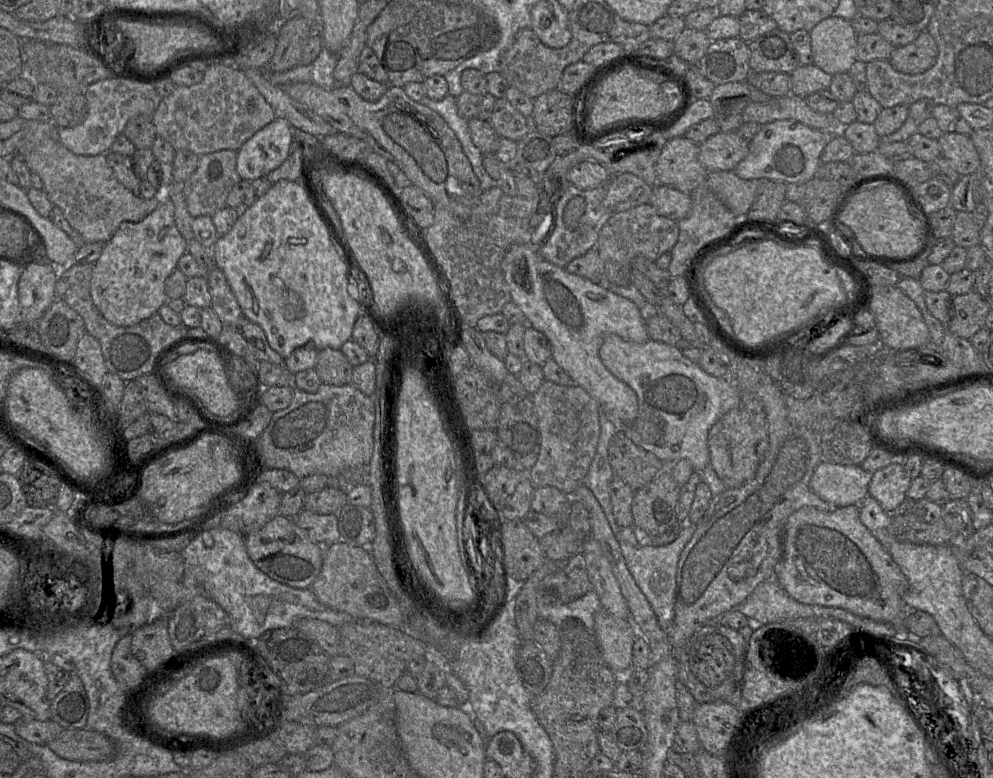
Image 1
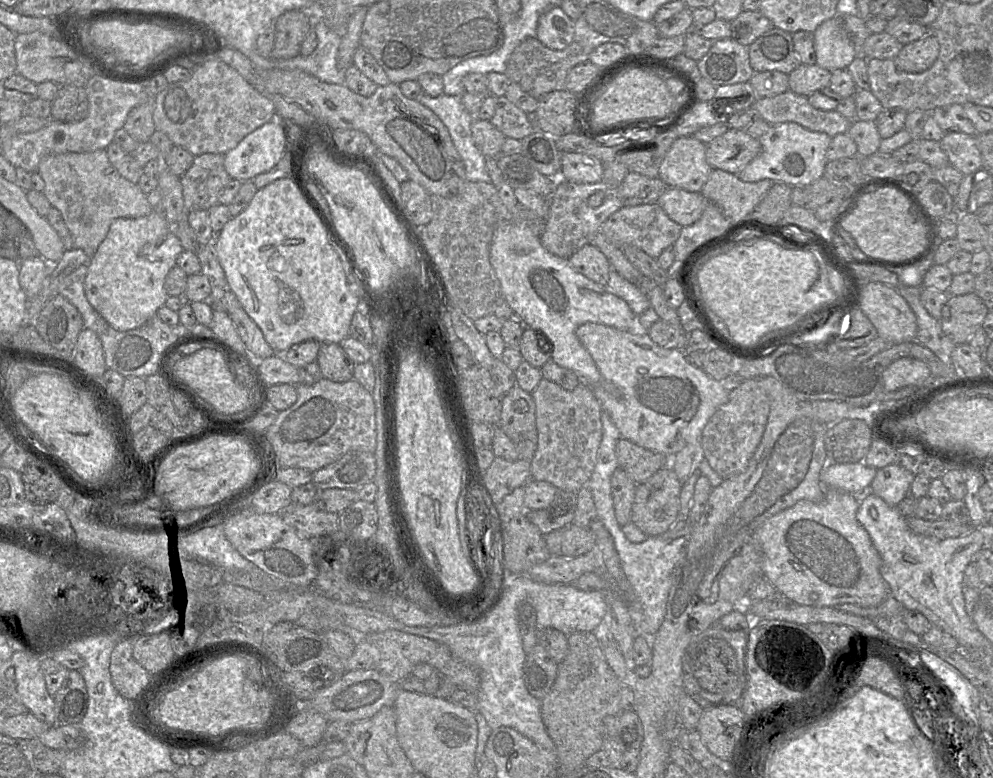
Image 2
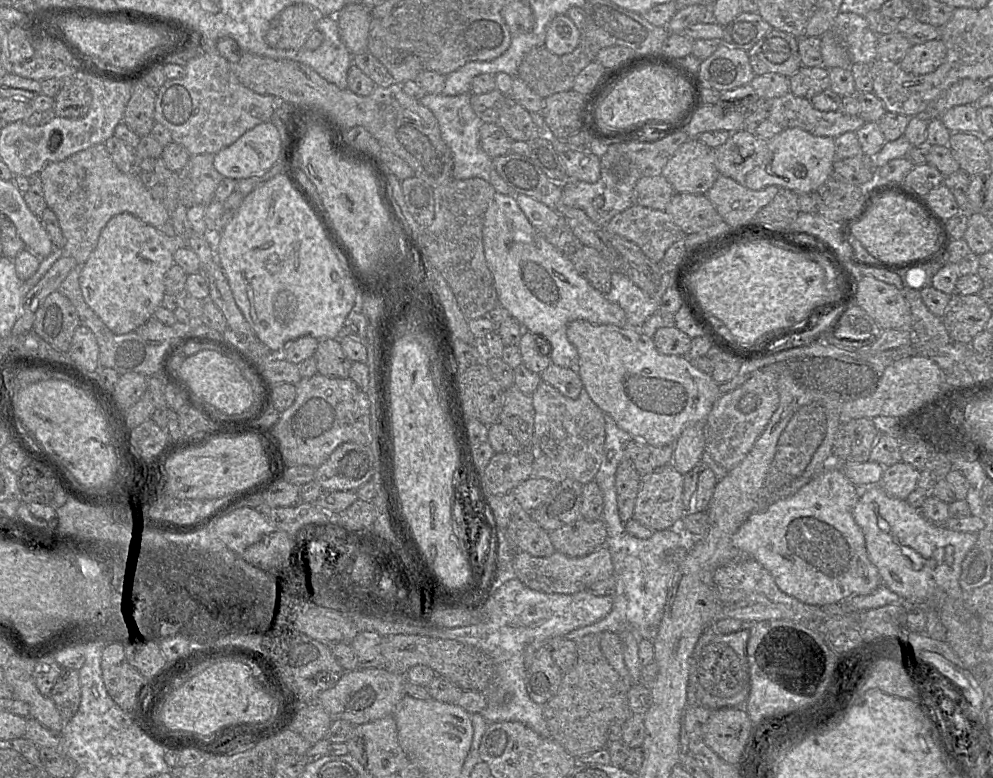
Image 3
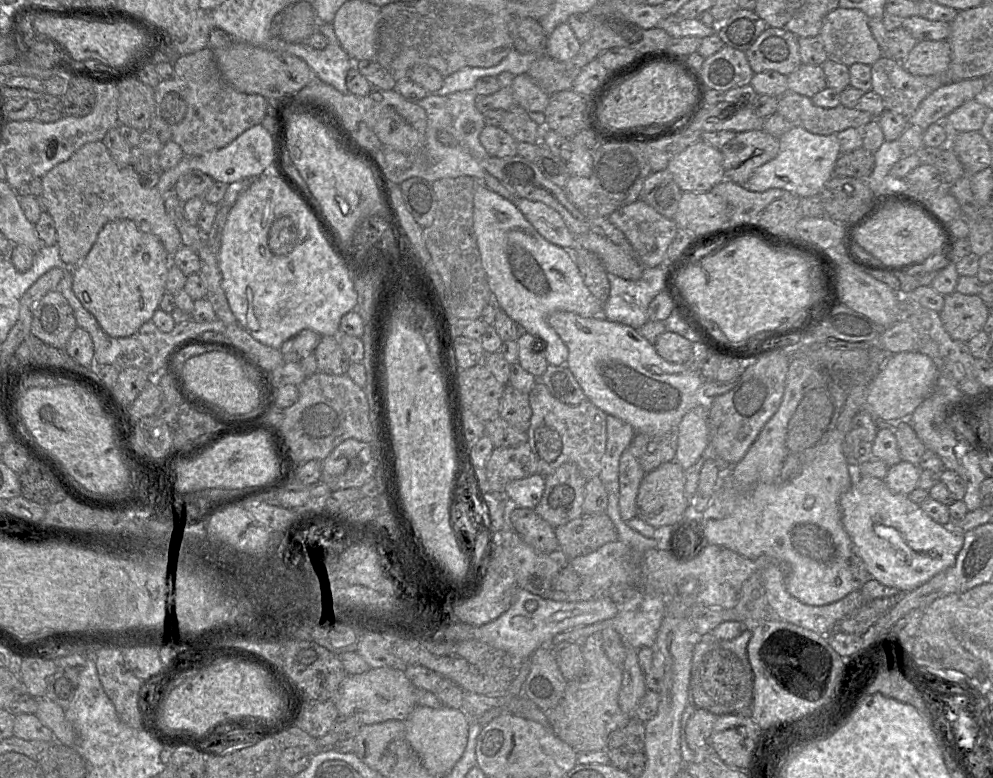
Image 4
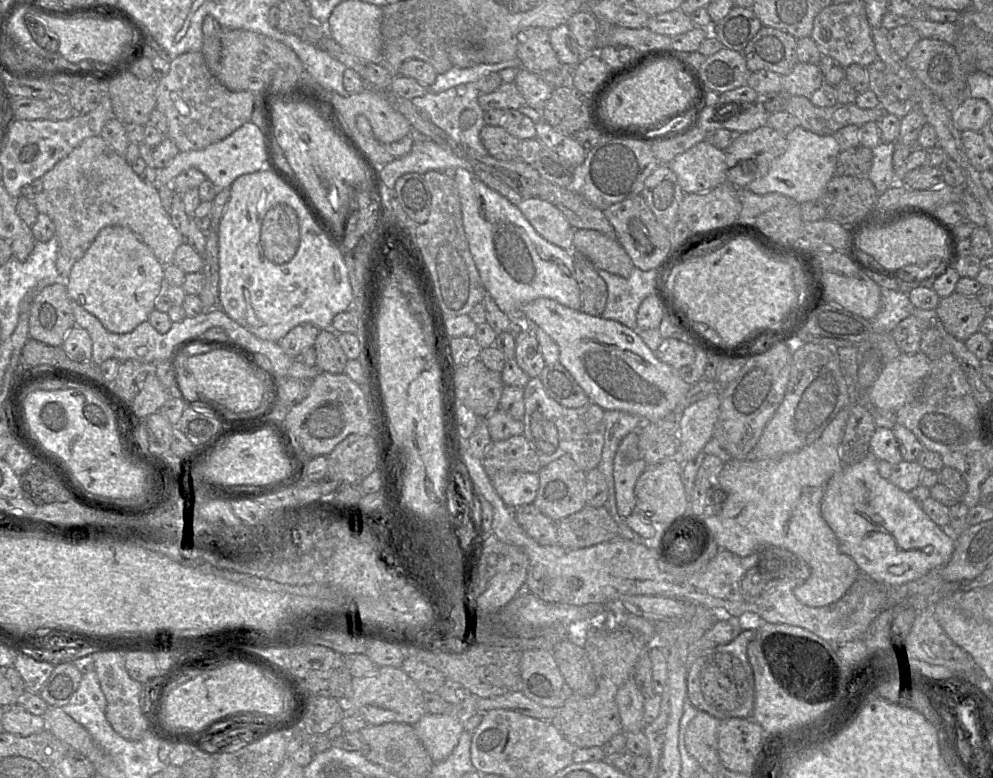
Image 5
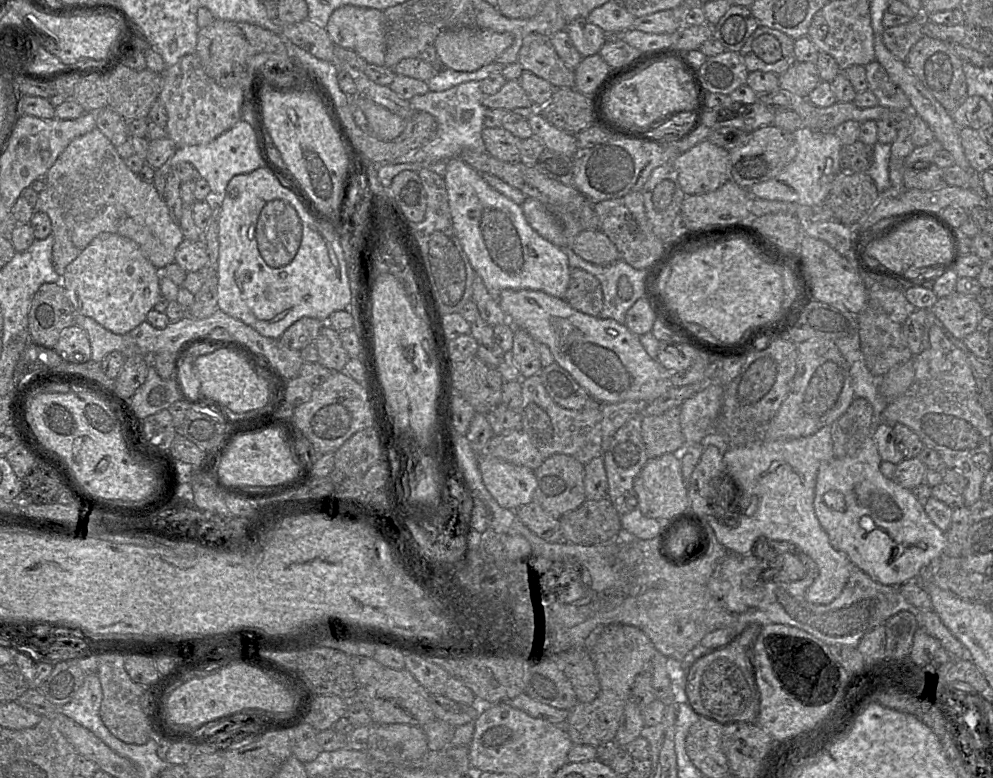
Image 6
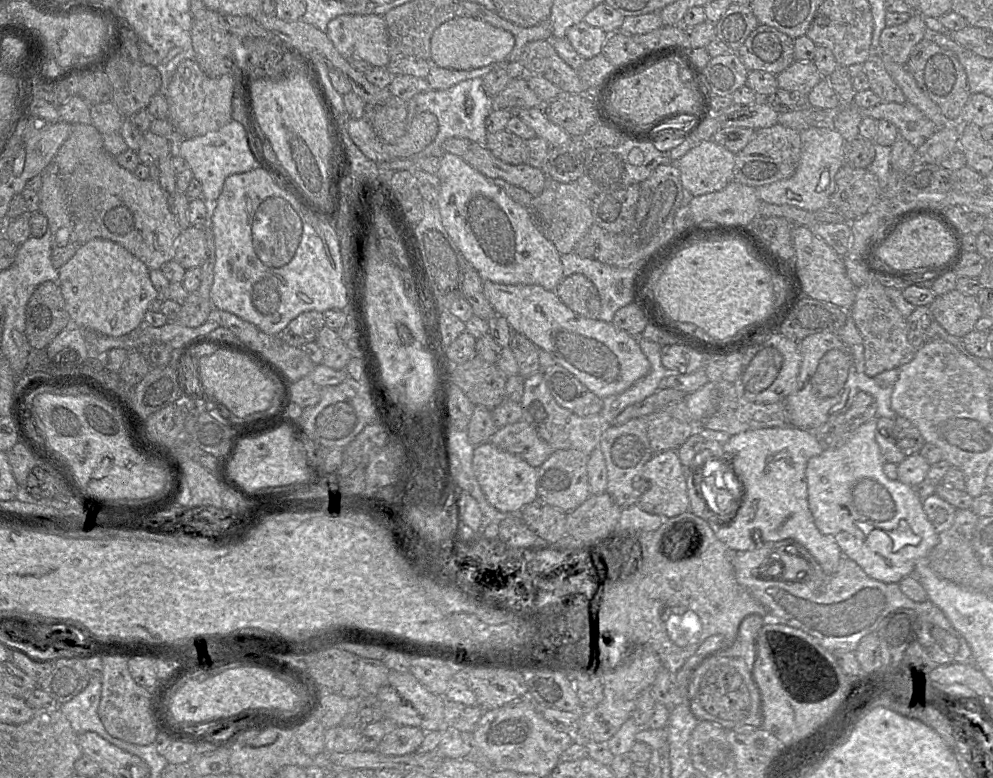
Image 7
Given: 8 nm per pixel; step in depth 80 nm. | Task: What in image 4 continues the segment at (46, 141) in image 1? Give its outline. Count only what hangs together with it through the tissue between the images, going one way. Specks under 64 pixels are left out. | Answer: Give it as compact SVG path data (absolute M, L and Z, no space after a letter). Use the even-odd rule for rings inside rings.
M102 141L89 142L76 150L69 159L59 163L42 178L40 203L53 218L57 245L63 266L74 268L88 254L103 226L110 221L119 219L132 220L148 229L163 244L170 256L182 246L181 236L175 223L165 211L163 196L156 187L146 188L142 185L140 175L132 165L119 166Z

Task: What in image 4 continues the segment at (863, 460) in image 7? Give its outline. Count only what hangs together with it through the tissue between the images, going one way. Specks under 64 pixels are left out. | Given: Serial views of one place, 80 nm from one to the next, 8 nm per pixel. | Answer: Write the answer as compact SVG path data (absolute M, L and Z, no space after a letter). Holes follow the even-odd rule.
M858 476L858 481L841 496L839 503L842 525L852 541L854 554L863 561L872 579L899 592L910 592L952 567L962 549L963 533L935 522L908 495L892 492L884 480Z

